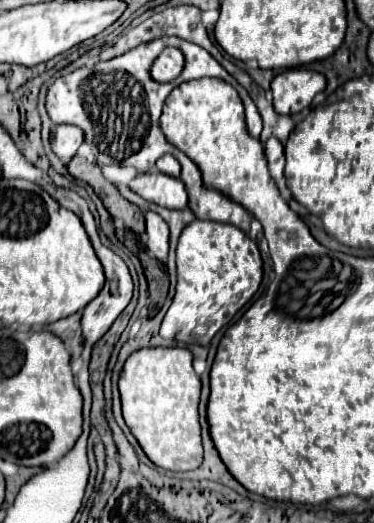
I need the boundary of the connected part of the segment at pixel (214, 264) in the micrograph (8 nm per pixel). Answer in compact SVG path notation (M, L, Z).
M193 220L177 244L177 286L159 334L181 344L207 346L233 316L253 298L263 278L257 244L237 226L211 220Z

